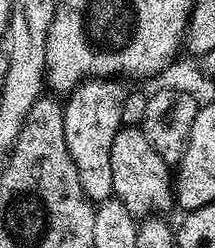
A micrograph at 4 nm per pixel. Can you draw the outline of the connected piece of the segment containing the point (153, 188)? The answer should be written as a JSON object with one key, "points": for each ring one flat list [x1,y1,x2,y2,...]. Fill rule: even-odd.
{"points":[[121,126,114,137,114,145,110,145,110,170,114,172,113,196,126,205,132,215,147,217,153,213,164,213,168,206,173,206,174,175,170,164,158,157,154,145,146,141,139,126]]}

